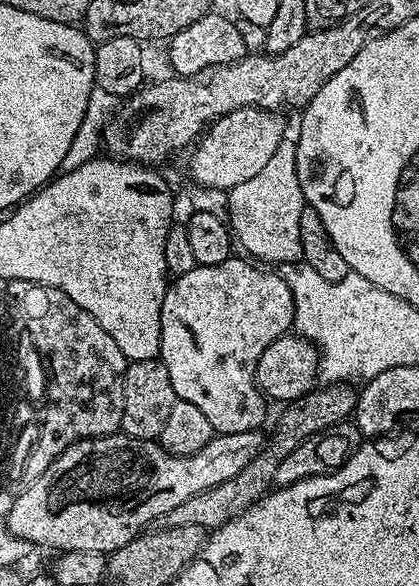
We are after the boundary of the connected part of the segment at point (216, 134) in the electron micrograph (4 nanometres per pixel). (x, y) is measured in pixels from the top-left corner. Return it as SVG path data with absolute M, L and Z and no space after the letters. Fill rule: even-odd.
M247 106L216 119L205 129L191 151L192 178L196 181L195 185L227 192L252 179L269 162L270 156L274 156L278 144L285 141L284 116L275 110Z

